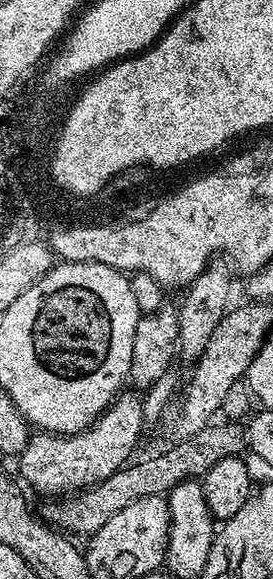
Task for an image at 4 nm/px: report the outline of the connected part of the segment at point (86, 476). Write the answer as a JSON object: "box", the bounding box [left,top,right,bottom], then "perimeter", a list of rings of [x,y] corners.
{"box":[19,392,146,498],"perimeter":[[[122,392],[100,417],[81,433],[62,435],[34,432],[30,436],[28,447],[21,452],[19,458],[22,477],[20,480],[26,486],[34,485],[39,492],[47,493],[43,495],[60,498],[62,495],[77,494],[81,490],[90,489],[124,469],[133,448],[141,441],[141,432],[146,428],[143,423],[142,398],[136,392],[129,392]]]}

